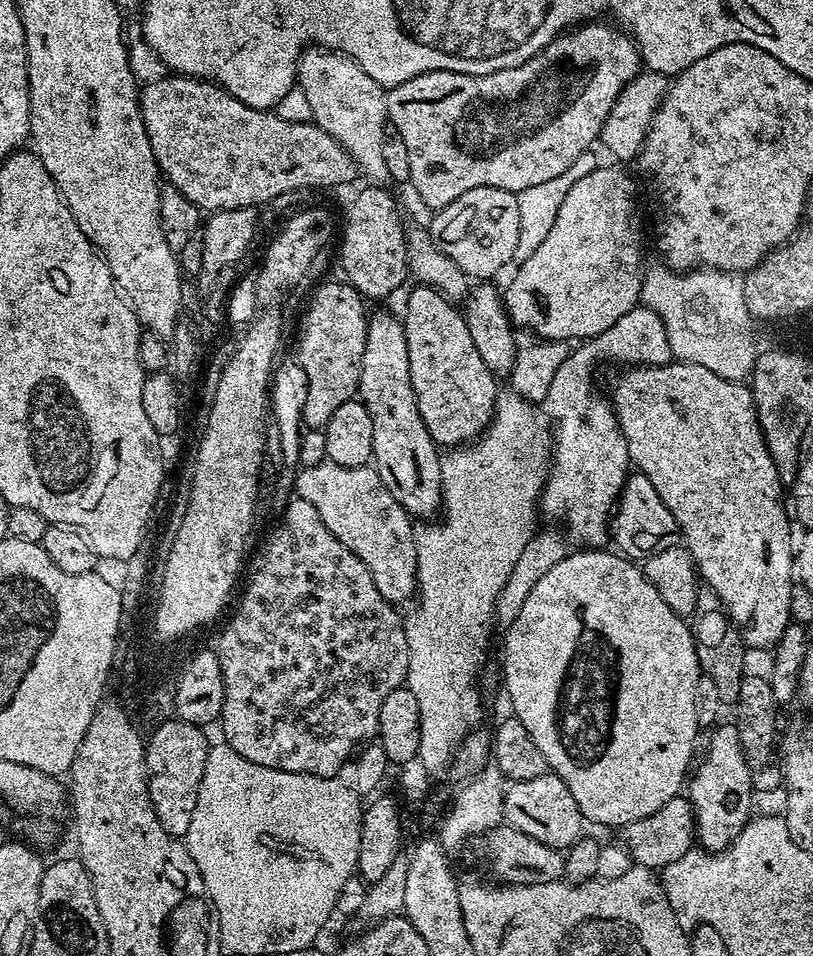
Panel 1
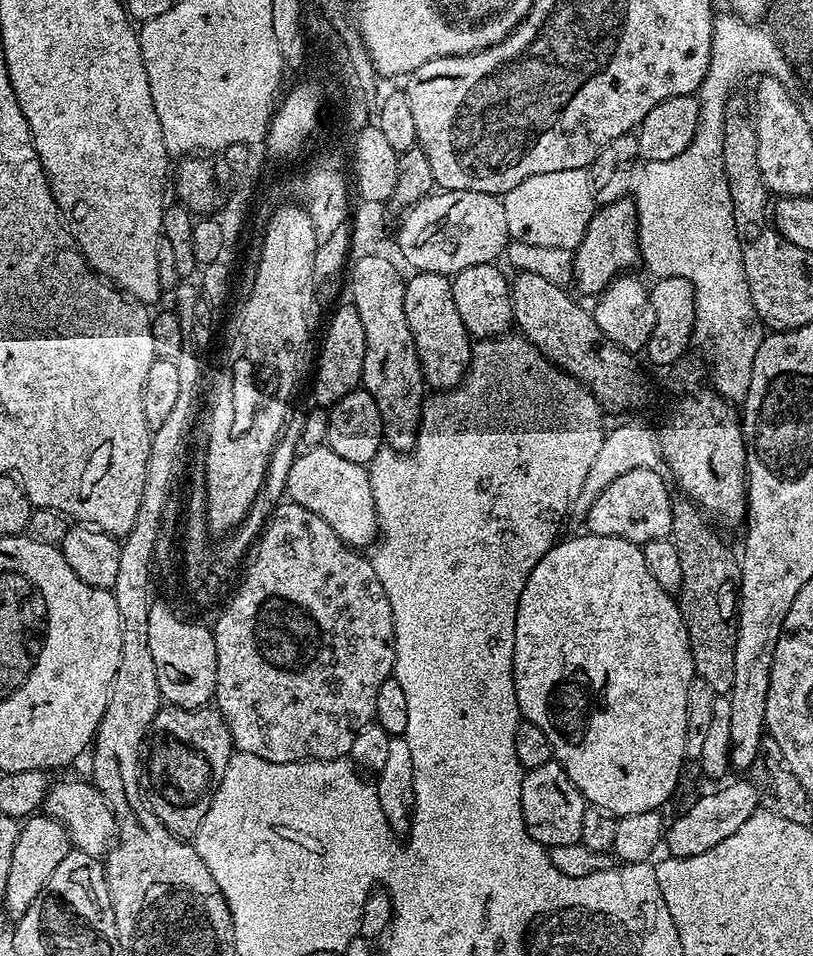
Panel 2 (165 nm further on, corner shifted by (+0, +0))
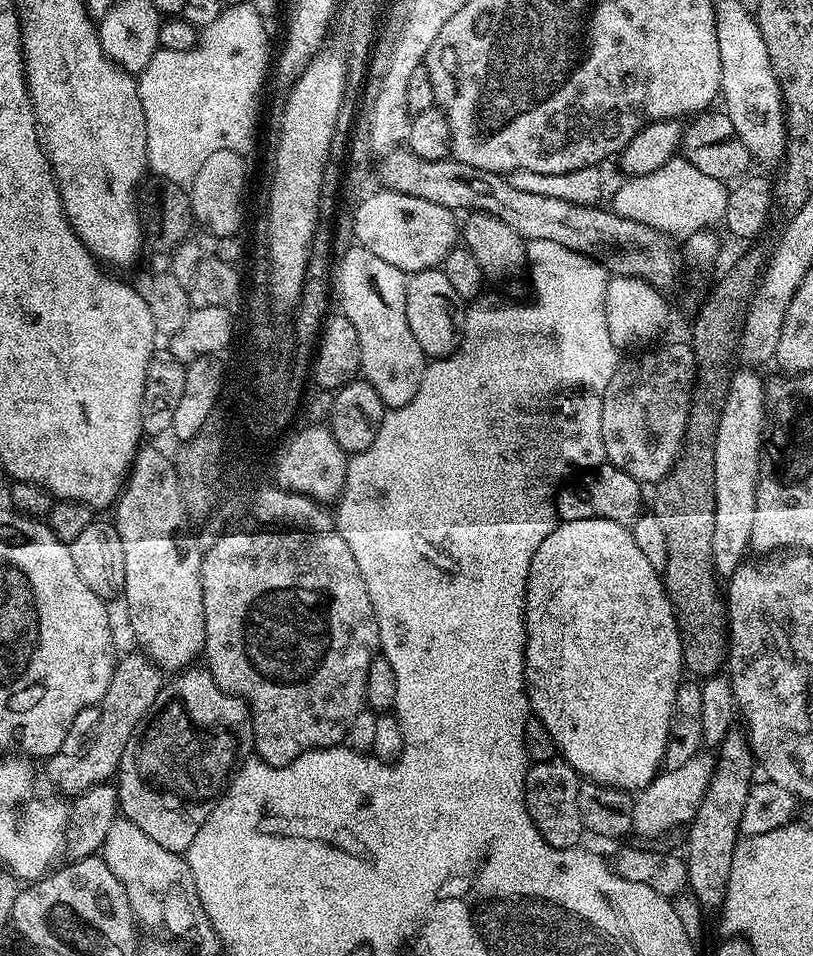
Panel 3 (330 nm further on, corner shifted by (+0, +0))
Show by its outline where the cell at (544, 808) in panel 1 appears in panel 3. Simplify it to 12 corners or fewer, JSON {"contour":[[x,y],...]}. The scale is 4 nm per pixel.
{"contour":[[562,758],[538,762],[524,779],[535,831],[574,848],[582,780]]}

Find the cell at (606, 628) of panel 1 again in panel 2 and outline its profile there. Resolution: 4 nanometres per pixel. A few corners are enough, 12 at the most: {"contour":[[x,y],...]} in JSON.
{"contour":[[572,536],[514,626],[523,719],[591,807],[655,812],[696,676],[626,538]]}

